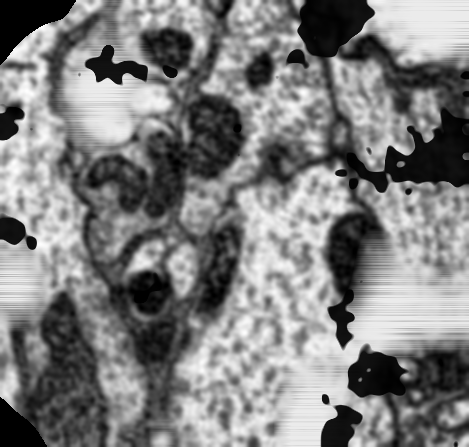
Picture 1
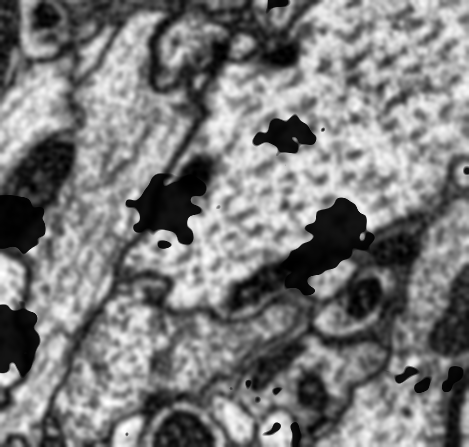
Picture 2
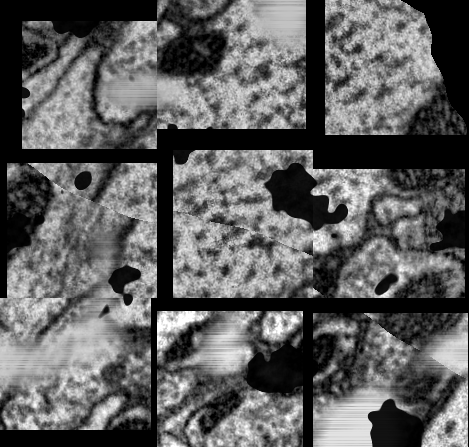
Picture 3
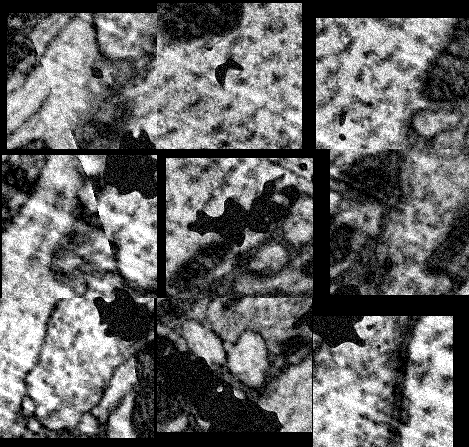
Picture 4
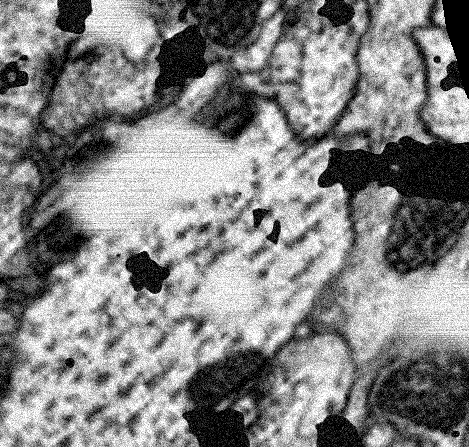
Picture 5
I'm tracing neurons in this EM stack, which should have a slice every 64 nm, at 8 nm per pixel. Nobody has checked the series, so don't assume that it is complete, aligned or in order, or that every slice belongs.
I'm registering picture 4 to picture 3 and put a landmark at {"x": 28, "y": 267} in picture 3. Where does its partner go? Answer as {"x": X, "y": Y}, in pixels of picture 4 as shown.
{"x": 33, "y": 220}

